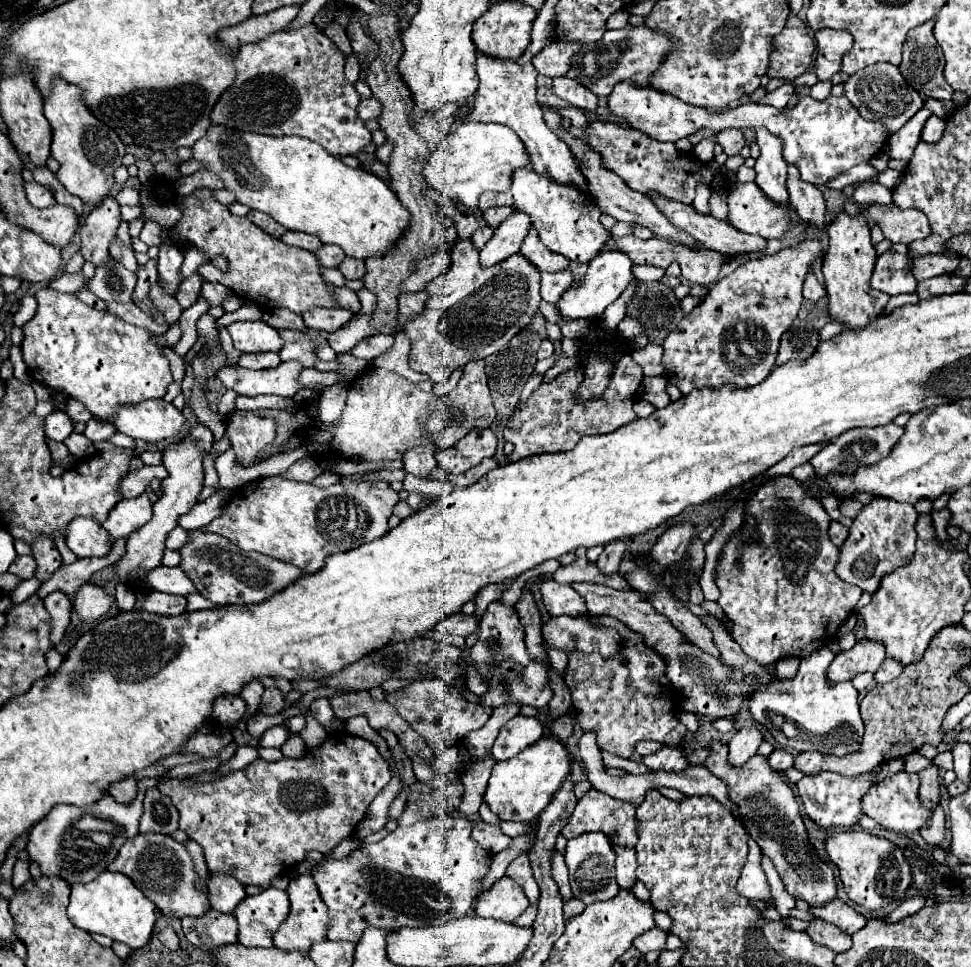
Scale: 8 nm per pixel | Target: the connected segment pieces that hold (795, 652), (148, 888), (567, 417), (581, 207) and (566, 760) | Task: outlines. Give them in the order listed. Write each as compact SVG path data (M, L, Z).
M788 475L768 479L766 485L748 491L744 513L756 515L760 539L746 545L740 535L734 533L724 545L716 567L716 585L720 589L718 605L734 623L730 635L748 657L764 665L776 663L784 657L808 657L816 649L836 639L840 625L850 617L862 595L860 587L844 583L834 573L838 547L828 539L830 517L820 501L804 499L804 489L796 483L794 477Z
M138 833L128 839L114 863L108 865L110 871L124 873L134 881L134 885L164 913L170 917L186 917L186 915L204 915L210 909L208 889L194 871L194 863L186 847L174 841L170 835L162 833Z
M624 353L620 357L620 367L616 367L616 375L612 375L612 383L600 399L582 403L576 401L576 387L580 387L580 369L570 369L548 383L540 383L540 387L528 397L526 403L518 403L516 411L504 427L504 439L514 443L514 451L508 455L508 459L520 461L530 455L568 451L584 435L612 433L618 427L632 423L636 419L632 405L644 373L630 353Z
M532 165L518 167L512 171L512 185L508 191L502 193L482 193L480 195L480 209L486 211L496 205L510 205L518 207L526 215L532 217L534 227L540 233L542 243L554 251L564 255L570 261L588 263L594 259L598 249L604 245L606 229L600 223L602 211L596 207L594 197L588 191L574 189L572 185L556 183L548 175L538 175Z
M542 737L540 743L528 747L528 751L520 751L516 759L508 759L508 763L496 763L488 781L488 789L484 793L484 801L490 811L496 813L504 821L532 821L544 811L550 803L552 793L560 787L564 777L570 775L570 753L568 749L556 741Z

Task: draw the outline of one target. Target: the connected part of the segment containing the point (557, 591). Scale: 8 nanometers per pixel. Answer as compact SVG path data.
M546 579L540 585L540 595L546 611L552 617L560 615L582 615L586 611L586 601L572 585L558 585L554 579Z

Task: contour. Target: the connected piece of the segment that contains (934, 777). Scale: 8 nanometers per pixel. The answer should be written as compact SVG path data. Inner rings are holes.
M930 765L918 773L920 777L920 801L924 807L934 809L940 801L940 775L938 767Z

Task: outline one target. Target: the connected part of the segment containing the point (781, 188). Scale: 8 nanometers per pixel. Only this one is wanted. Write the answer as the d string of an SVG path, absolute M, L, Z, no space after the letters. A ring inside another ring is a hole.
M766 127L756 129L758 147L760 147L760 159L754 165L756 179L754 183L762 189L762 193L778 203L788 203L788 191L786 191L786 161L782 157L782 143L776 139Z

